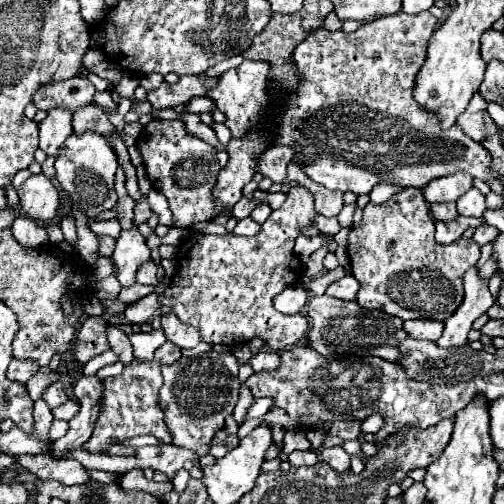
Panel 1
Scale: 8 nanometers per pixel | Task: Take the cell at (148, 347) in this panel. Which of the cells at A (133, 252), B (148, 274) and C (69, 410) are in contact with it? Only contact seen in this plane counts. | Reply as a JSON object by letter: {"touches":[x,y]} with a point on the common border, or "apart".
{"A":"apart","B":"apart","C":"apart"}

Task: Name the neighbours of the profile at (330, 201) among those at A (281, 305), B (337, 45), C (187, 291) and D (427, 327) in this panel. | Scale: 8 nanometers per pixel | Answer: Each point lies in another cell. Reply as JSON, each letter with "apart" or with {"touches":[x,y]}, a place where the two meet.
{"A":"apart","B":{"touches":[325,186]},"C":{"touches":[313,199]},"D":"apart"}

